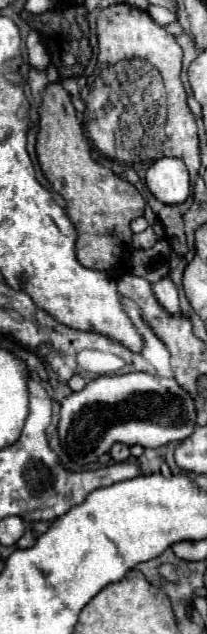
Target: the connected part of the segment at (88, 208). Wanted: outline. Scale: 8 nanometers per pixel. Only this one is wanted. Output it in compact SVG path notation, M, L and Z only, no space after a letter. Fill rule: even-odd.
M61 83L47 85L37 135L37 157L43 175L65 201L65 211L77 229L77 259L83 267L111 271L119 247L131 233L129 223L143 215L145 201L139 191L119 179L111 169L91 159L91 145L75 117L75 107Z

